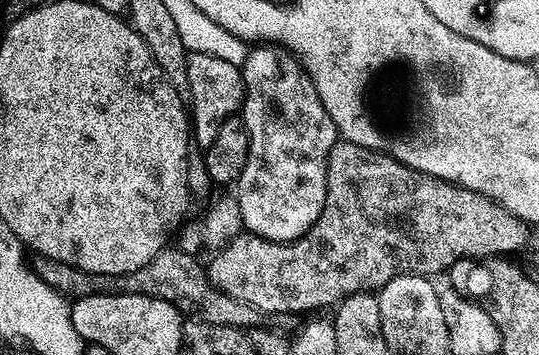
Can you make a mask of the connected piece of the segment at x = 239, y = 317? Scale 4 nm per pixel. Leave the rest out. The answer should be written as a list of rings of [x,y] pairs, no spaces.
[[[167,247],[157,253],[148,263],[144,263],[144,267],[136,267],[136,271],[128,271],[124,275],[100,275],[80,271],[68,263],[60,263],[56,259],[48,259],[41,255],[33,258],[32,268],[38,274],[39,279],[48,283],[48,287],[52,287],[67,299],[77,299],[97,293],[148,295],[164,299],[175,305],[187,318],[197,319],[209,325],[231,325],[233,329],[243,331],[253,326],[261,326],[264,314],[248,303],[240,303],[240,299],[232,299],[232,295],[221,293],[211,283],[203,262],[201,265],[198,260],[195,254],[185,253],[176,247]]]

